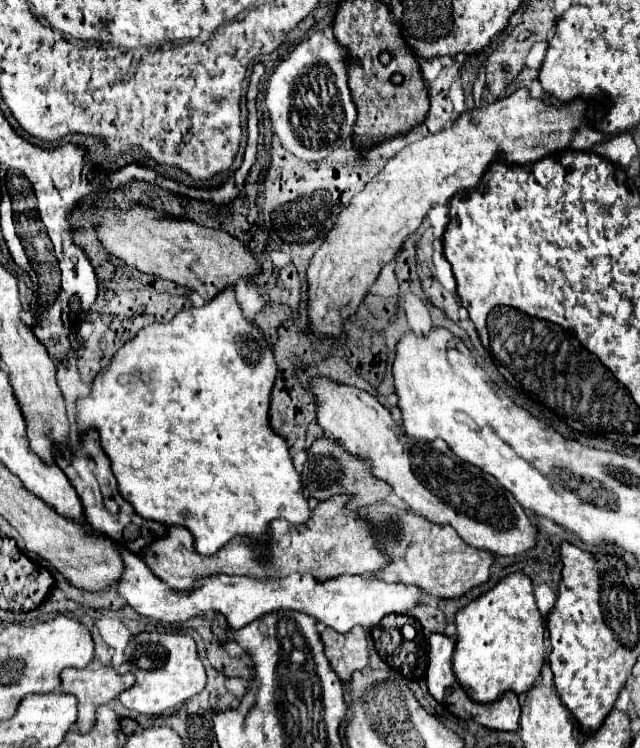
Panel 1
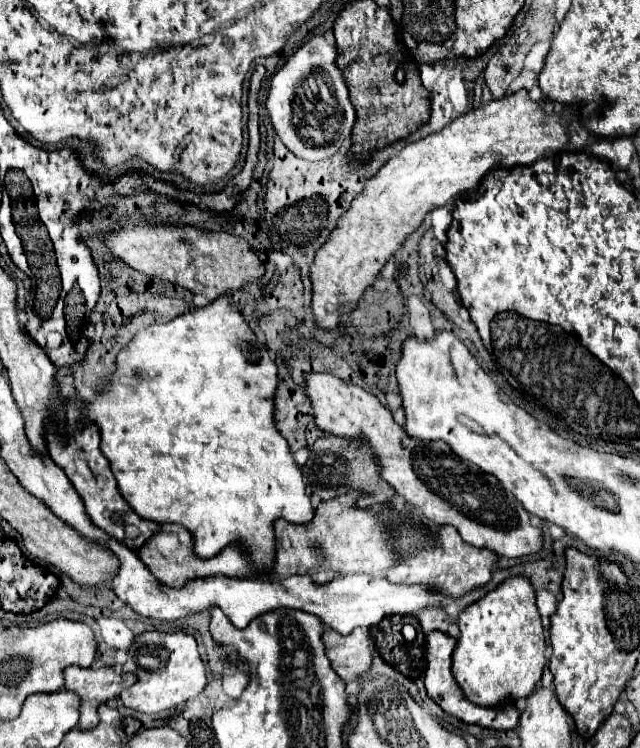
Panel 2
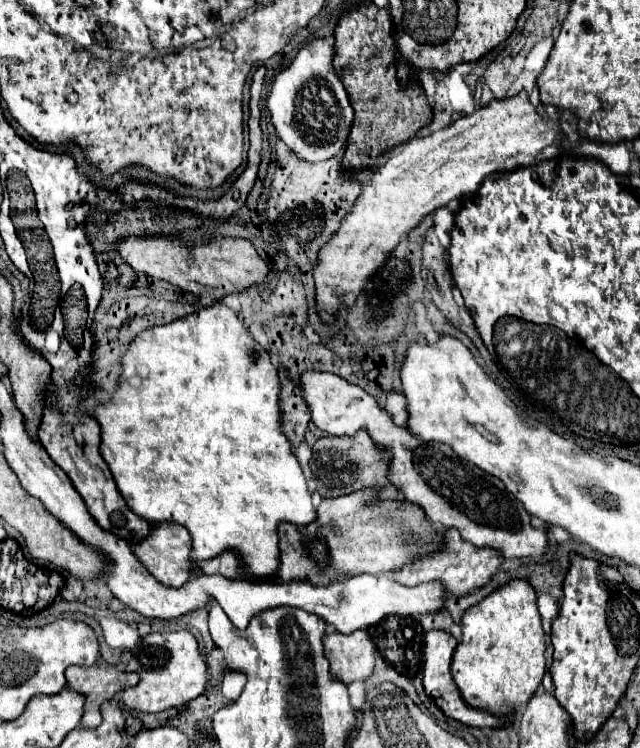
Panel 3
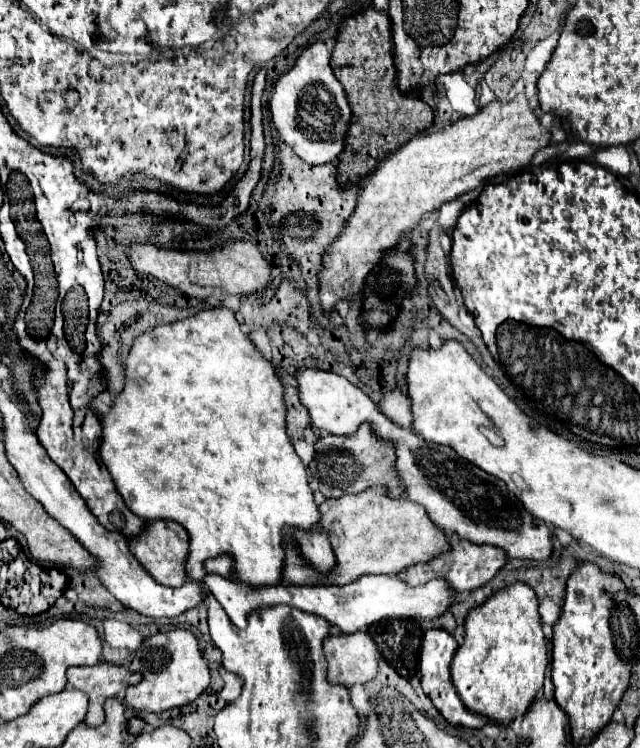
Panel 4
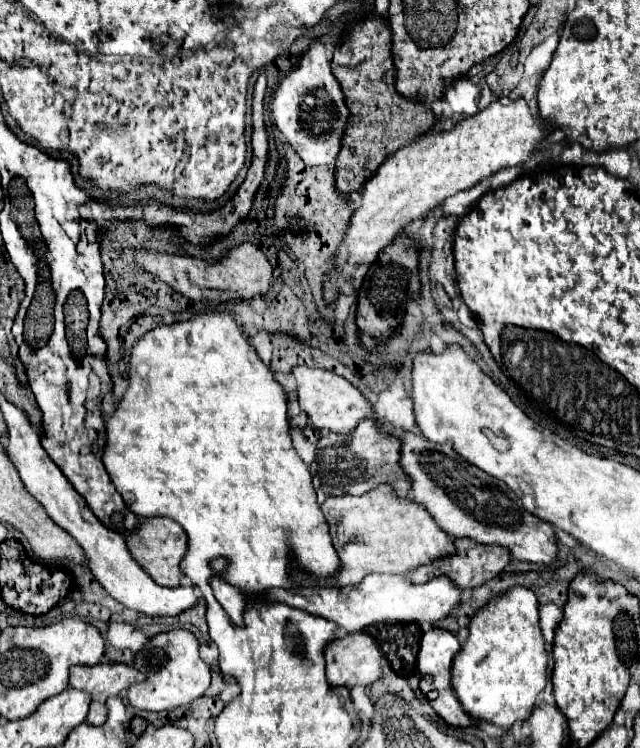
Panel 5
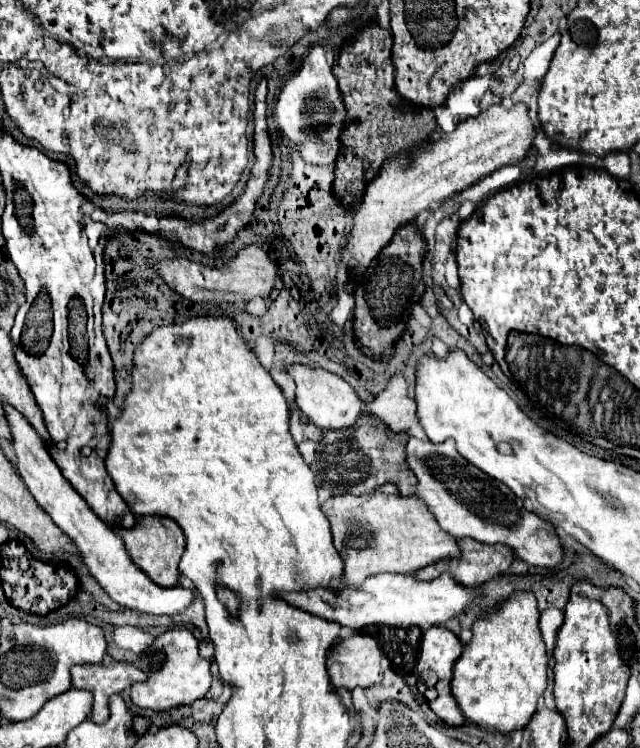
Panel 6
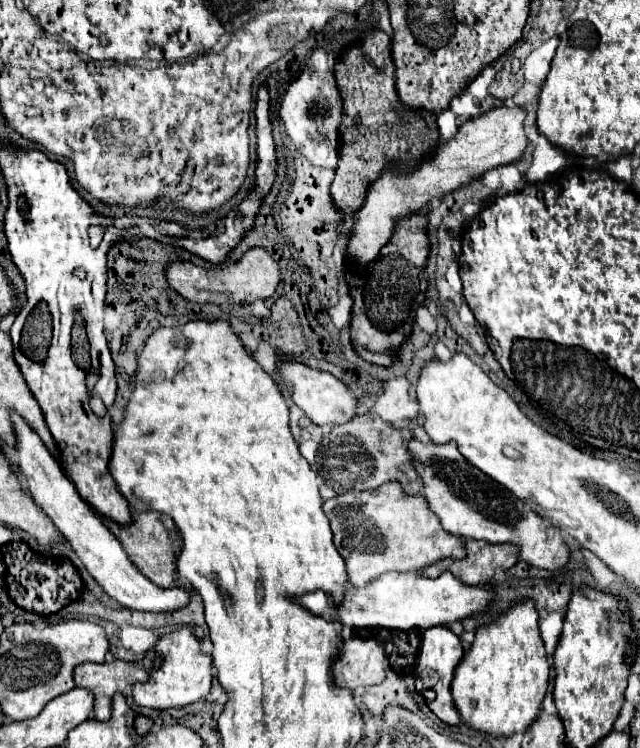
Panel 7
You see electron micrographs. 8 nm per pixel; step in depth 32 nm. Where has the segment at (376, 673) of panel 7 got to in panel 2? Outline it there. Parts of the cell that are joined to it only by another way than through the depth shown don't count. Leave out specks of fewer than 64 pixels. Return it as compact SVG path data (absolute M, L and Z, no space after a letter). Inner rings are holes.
M356 628L356 632L350 632L348 636L328 630L324 632L324 646L332 670L344 682L358 680L360 676L370 672L374 646L366 630Z

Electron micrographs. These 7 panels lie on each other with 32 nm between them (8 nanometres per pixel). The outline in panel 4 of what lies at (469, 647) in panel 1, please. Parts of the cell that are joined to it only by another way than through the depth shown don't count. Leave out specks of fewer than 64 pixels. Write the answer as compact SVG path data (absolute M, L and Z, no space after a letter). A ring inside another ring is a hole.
M516 582L498 590L466 618L466 638L452 660L452 684L462 704L500 726L524 716L544 686L548 654L534 590Z

